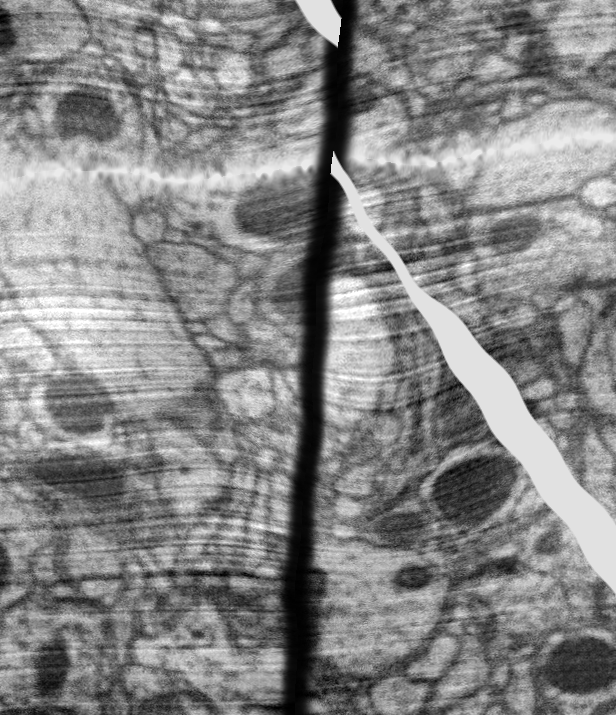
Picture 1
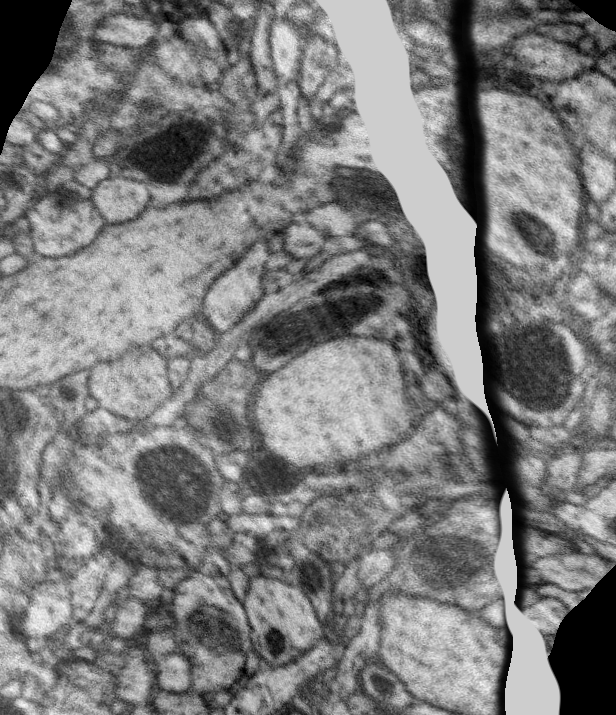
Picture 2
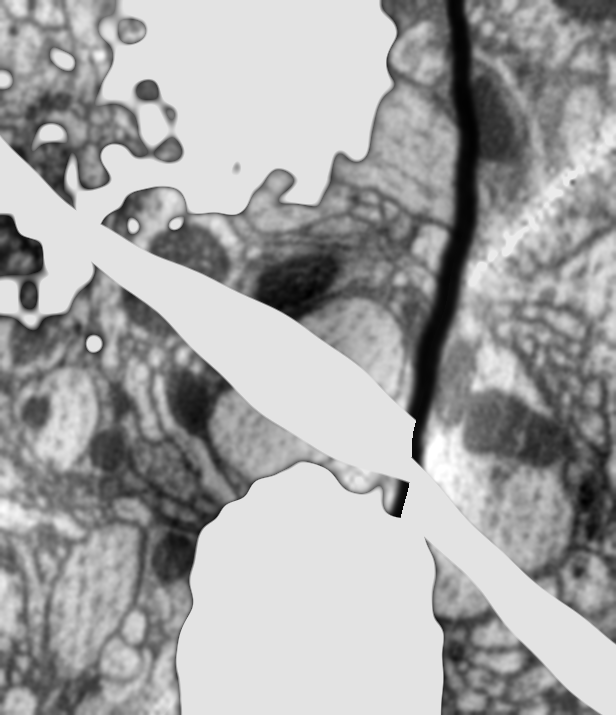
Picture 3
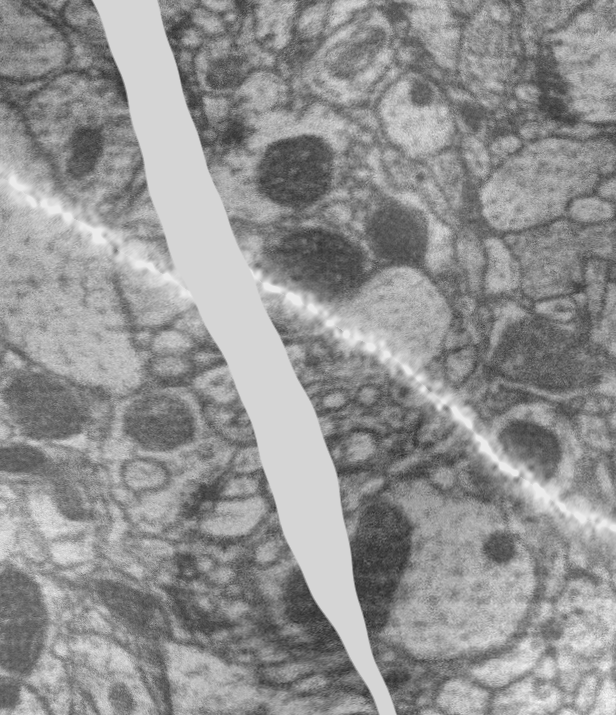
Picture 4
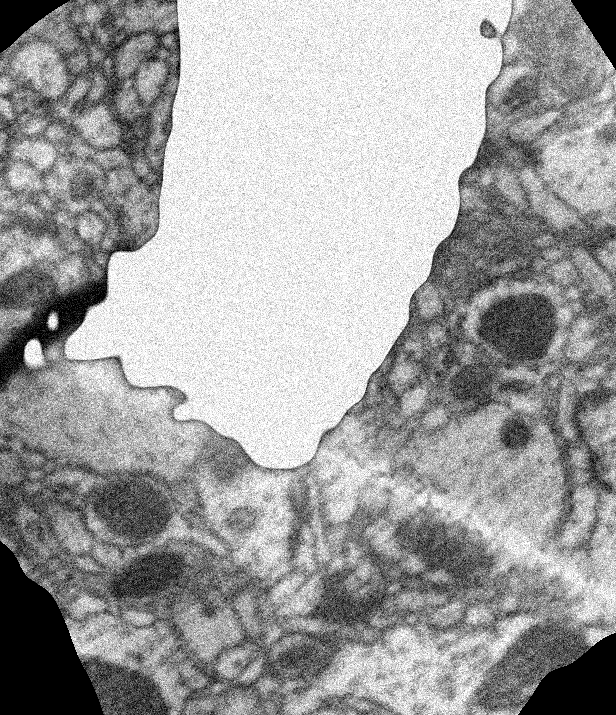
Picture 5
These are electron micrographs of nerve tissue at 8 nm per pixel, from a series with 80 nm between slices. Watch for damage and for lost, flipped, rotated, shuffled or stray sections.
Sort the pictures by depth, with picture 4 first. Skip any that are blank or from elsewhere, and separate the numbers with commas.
4, 5, 1, 3, 2

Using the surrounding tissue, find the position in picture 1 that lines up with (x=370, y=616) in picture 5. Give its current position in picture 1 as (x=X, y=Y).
(x=254, y=621)

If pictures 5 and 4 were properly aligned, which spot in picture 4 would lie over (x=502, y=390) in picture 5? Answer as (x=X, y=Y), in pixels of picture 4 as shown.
(x=503, y=503)

